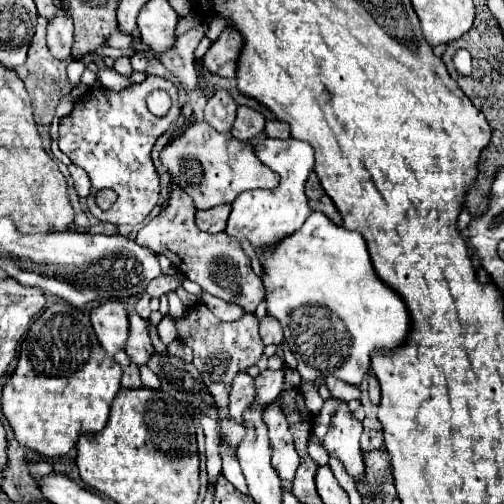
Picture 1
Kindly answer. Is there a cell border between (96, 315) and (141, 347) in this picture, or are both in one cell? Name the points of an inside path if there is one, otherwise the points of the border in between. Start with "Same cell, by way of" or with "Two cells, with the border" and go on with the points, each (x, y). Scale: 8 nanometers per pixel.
Two cells, with the border (124, 351), (125, 343), (128, 341), (129, 336), (129, 308)

